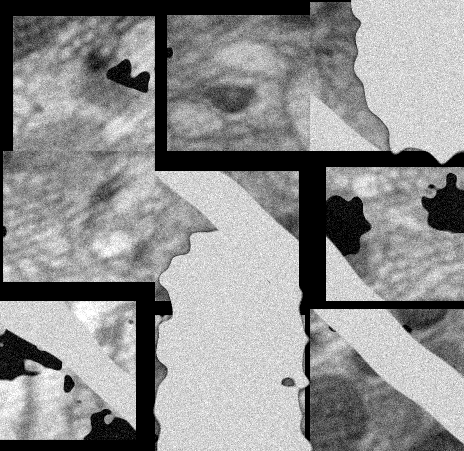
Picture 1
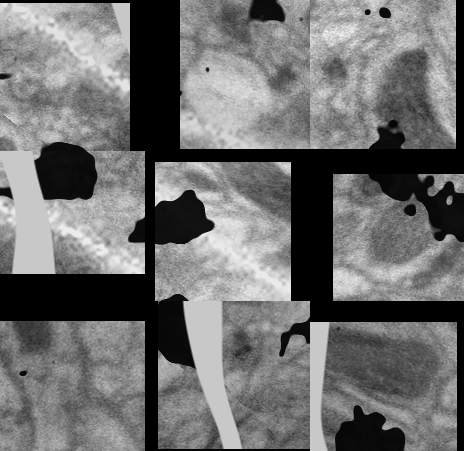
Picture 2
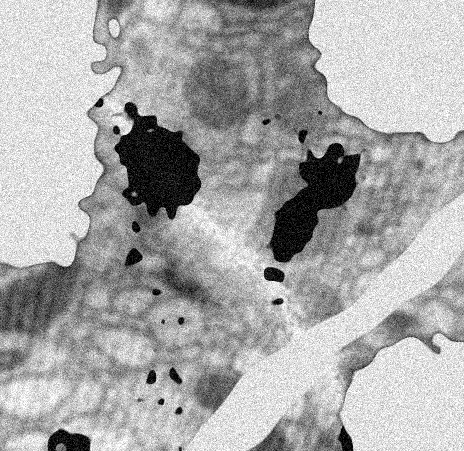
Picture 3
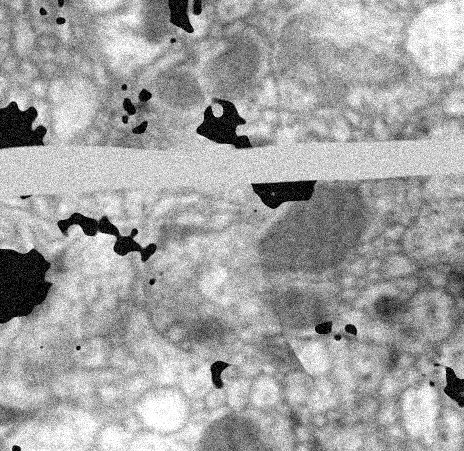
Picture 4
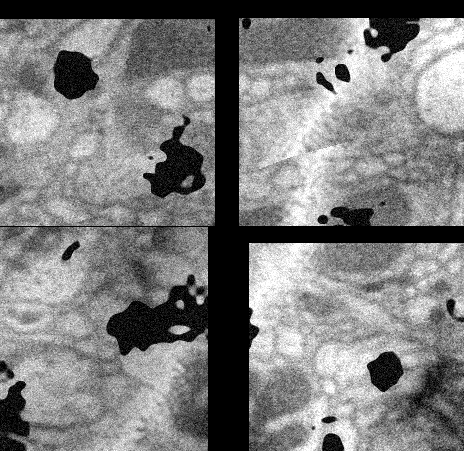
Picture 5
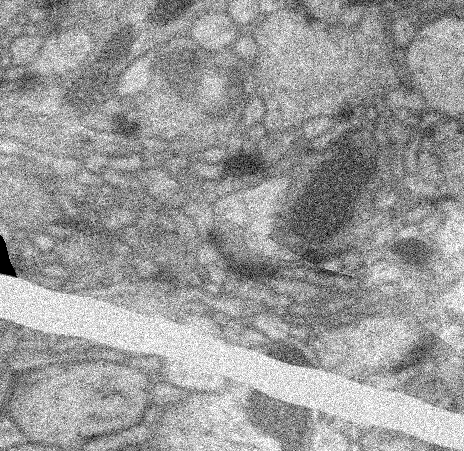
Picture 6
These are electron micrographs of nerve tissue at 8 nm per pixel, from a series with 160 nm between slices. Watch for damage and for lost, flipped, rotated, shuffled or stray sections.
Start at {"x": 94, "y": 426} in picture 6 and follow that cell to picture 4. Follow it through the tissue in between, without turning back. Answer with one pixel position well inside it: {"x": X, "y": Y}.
{"x": 59, "y": 437}

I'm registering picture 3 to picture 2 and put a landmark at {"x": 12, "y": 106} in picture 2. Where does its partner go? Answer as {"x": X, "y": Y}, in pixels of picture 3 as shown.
{"x": 394, "y": 228}

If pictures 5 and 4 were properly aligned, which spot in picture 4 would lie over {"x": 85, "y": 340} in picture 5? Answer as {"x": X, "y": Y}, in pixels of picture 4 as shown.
{"x": 110, "y": 382}

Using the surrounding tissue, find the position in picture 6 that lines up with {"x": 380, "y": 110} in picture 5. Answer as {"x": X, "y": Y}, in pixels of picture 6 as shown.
{"x": 368, "y": 69}

